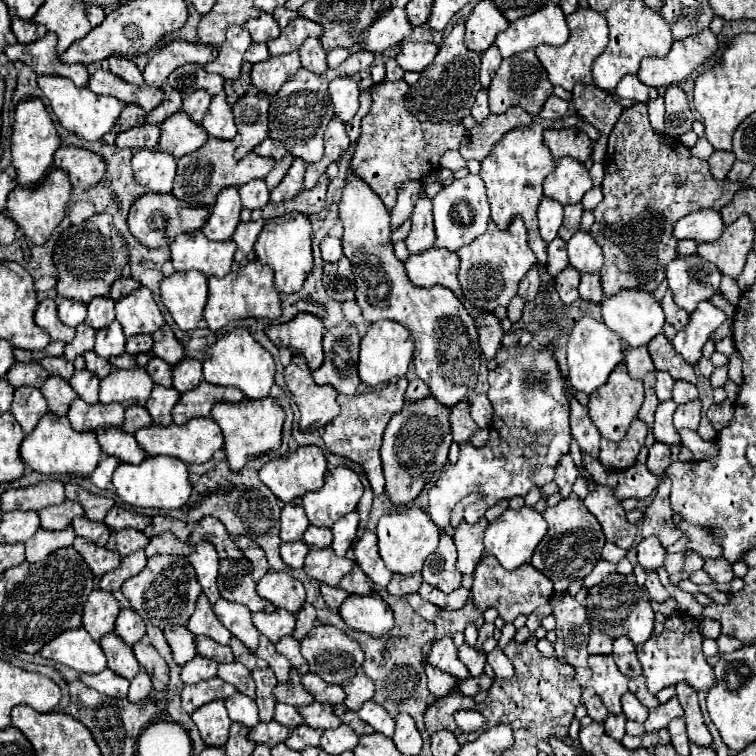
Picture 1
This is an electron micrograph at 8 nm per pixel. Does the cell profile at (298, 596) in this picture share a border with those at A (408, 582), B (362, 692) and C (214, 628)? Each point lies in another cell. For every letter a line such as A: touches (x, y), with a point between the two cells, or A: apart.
A: apart
B: apart
C: apart

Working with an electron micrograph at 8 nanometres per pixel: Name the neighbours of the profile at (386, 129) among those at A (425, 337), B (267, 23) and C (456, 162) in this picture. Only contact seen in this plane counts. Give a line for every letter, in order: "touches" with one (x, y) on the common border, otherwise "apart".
A: touches (371, 189)
B: apart
C: touches (443, 154)

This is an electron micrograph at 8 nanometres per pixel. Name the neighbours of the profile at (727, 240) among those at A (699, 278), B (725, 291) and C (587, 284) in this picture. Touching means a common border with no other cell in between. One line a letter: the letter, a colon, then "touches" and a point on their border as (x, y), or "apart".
A: touches (710, 262)
B: touches (730, 276)
C: apart

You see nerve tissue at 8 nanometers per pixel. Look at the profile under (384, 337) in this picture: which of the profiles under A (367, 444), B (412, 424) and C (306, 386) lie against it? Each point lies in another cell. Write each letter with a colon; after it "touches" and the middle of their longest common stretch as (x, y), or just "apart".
A: touches (388, 382)
B: apart
C: apart

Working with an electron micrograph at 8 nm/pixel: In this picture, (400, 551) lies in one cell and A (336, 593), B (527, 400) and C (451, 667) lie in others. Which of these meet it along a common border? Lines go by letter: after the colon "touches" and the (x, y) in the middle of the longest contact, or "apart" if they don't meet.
A: apart
B: touches (433, 521)
C: apart

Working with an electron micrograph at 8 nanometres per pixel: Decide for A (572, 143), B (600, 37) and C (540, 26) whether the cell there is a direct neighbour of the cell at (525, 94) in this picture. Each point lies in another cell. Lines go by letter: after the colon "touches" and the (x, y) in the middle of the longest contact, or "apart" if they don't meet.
A: apart
B: touches (543, 68)
C: touches (518, 53)

